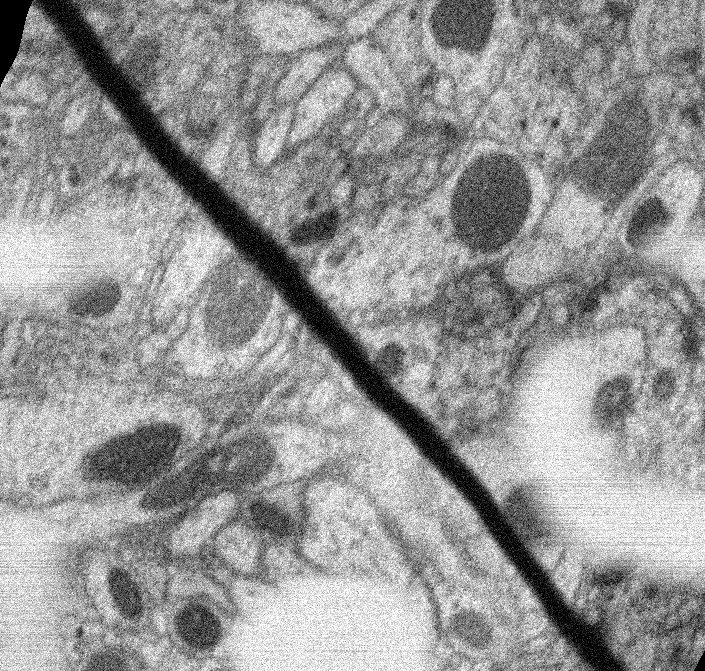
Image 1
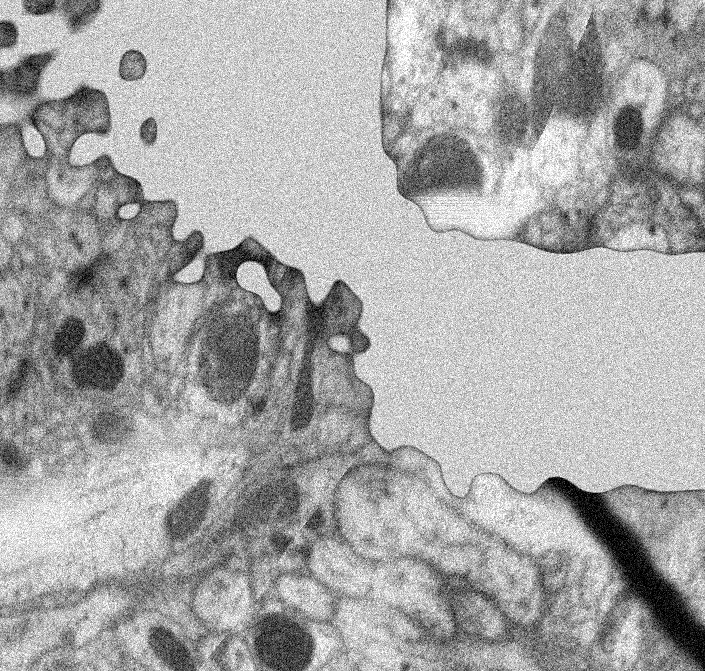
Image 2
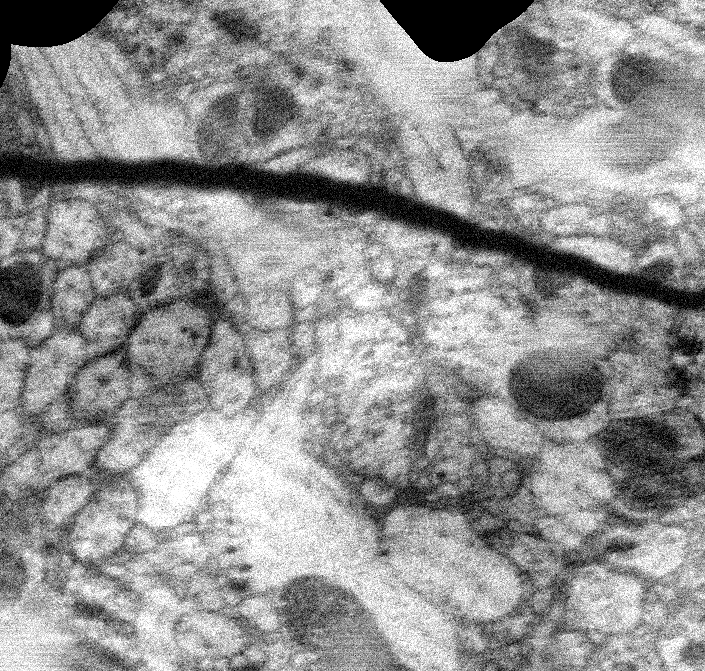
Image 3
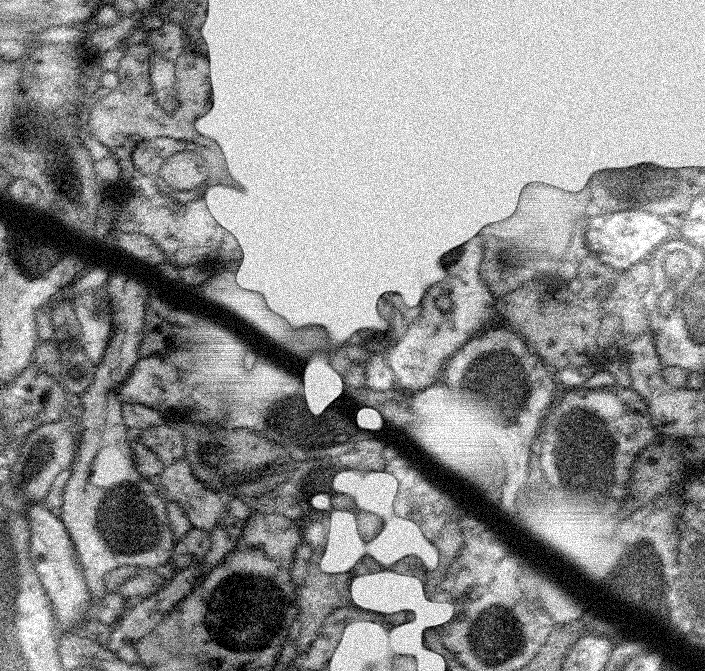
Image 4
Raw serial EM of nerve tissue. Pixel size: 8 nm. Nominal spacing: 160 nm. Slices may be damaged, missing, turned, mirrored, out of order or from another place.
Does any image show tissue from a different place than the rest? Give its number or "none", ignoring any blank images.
4

